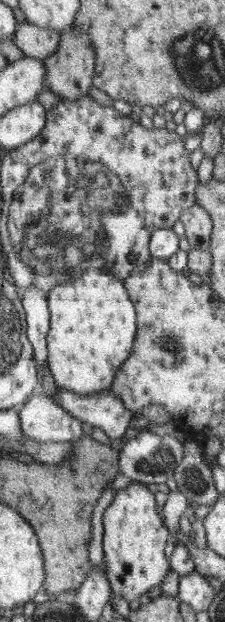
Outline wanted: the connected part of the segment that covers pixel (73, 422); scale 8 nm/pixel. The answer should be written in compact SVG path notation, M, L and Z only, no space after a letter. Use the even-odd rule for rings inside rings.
M40 393L33 395L28 402L20 407L20 425L22 425L22 433L28 439L34 439L34 441L42 443L72 442L85 434L82 421L64 409L60 402L55 402Z

